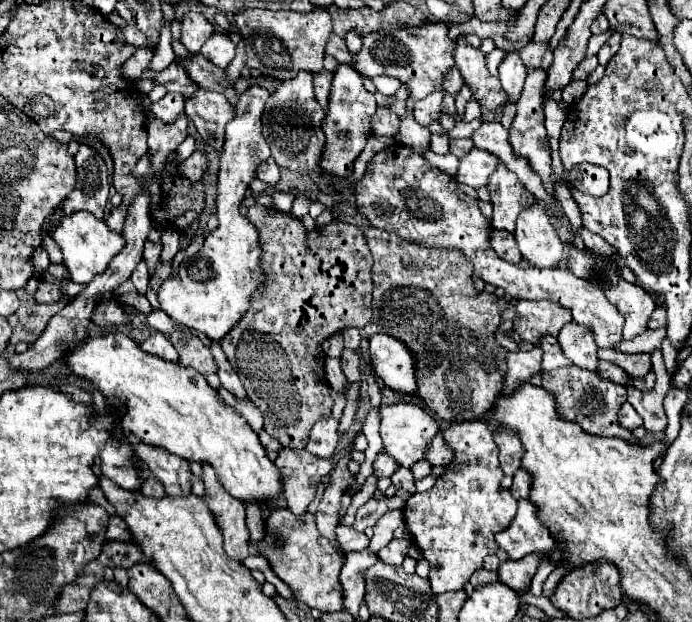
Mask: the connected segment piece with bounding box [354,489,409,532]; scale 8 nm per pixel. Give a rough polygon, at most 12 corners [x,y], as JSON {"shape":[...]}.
{"shape":[[409,494],[372,496],[358,508],[354,530],[364,532],[388,510],[402,509]]}

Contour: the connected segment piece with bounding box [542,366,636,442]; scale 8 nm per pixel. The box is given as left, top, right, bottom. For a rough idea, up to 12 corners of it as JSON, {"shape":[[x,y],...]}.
{"shape":[[578,366],[542,372],[560,416],[588,434],[618,426],[626,388]]}

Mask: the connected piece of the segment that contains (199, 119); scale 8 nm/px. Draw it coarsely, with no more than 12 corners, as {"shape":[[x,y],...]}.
{"shape":[[198,86],[186,116],[204,142],[222,152],[234,108],[220,92]]}

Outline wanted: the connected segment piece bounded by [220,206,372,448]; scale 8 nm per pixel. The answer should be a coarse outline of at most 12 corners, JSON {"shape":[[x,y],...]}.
{"shape":[[250,206],[266,278],[220,340],[264,430],[330,414],[322,342],[372,318],[372,254]]}

